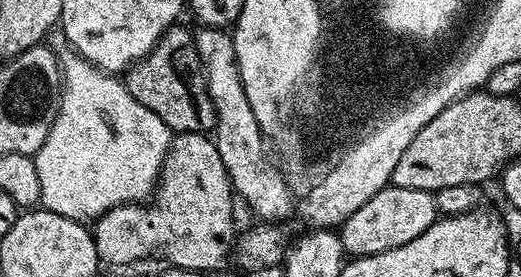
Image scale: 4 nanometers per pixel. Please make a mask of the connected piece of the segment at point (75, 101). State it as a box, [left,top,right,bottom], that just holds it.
[35,50,169,222]

